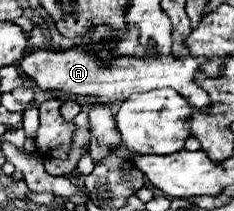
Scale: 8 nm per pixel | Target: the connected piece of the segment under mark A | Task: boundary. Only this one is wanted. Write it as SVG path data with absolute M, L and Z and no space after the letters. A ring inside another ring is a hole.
M76 46L64 52L54 50L34 50L20 58L18 68L24 76L32 78L40 90L64 92L72 96L98 96L106 102L124 102L134 92L150 92L156 88L172 88L184 98L192 98L192 106L198 110L210 108L210 96L196 84L196 76L200 74L200 66L204 58L182 56L174 58L172 54L162 58L110 58L110 62L102 62L94 58L88 50Z

